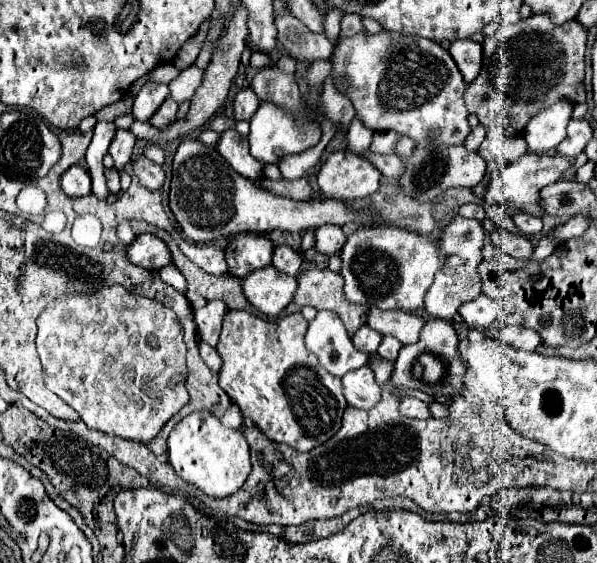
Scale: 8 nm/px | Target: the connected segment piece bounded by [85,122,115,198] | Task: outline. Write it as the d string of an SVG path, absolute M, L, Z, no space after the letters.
M99 122L93 130L93 140L91 140L87 154L85 154L87 168L93 178L93 194L97 198L105 198L109 194L109 190L105 186L105 176L103 176L103 156L107 154L113 138L115 138L115 124L113 122Z

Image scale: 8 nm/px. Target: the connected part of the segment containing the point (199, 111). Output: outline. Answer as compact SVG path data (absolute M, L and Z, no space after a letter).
M241 2L235 6L235 12L231 16L231 20L227 22L227 28L225 28L225 36L219 38L219 46L205 70L205 78L203 78L203 84L199 86L199 90L195 92L195 96L191 98L191 108L187 112L187 116L183 120L177 120L175 124L171 124L169 128L165 130L159 130L147 122L133 122L131 124L131 132L135 134L135 138L139 140L145 140L149 144L167 144L167 142L173 142L173 140L179 140L183 136L189 136L193 130L201 128L203 124L207 124L225 104L225 98L229 94L229 88L231 88L231 82L237 74L237 66L239 66L239 60L241 60L241 52L245 48L245 40L247 40L247 8L241 6Z

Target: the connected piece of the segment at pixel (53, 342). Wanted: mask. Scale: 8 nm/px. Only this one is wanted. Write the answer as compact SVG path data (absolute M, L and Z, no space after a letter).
M111 286L111 288L103 288L91 296L87 294L77 294L77 296L61 296L57 302L49 304L47 310L43 310L43 314L37 320L39 332L37 332L37 354L41 358L43 364L43 380L45 386L55 392L67 406L71 406L79 418L93 430L99 430L103 434L109 436L119 436L125 440L135 440L141 444L149 444L165 426L165 422L175 416L187 402L189 402L189 394L185 388L185 378L187 378L187 366L185 366L185 344L183 344L183 328L175 316L175 312L171 308L165 308L161 302L157 300L149 300L145 296L135 296L131 292L127 292L121 286Z

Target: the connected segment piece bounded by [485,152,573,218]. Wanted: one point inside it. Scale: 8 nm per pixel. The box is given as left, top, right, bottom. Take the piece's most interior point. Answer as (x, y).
(518, 186)

